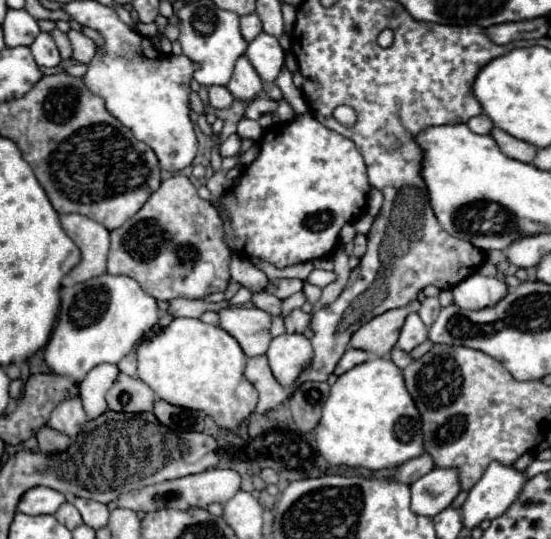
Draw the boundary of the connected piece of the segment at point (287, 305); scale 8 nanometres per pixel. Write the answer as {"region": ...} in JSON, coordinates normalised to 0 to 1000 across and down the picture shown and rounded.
{"region":[[[550,540],[532,544],[528,551],[521,551],[521,555],[514,558],[514,584],[521,584],[528,573],[543,573],[550,562],[554,562],[554,547],[550,547]]]}

